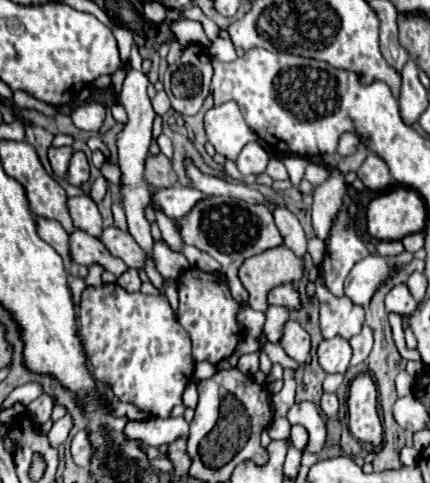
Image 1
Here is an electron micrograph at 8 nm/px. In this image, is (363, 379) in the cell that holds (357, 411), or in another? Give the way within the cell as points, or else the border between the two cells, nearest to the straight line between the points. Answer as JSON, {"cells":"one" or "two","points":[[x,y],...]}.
{"cells":"one","points":[[353,408]]}

